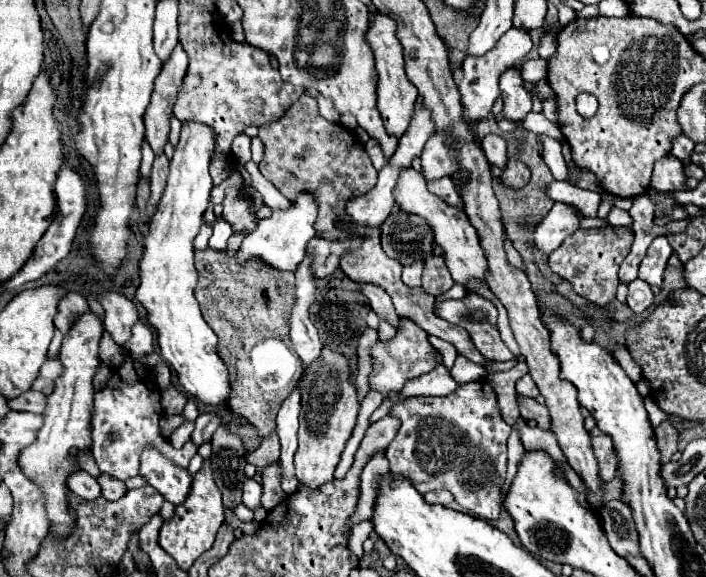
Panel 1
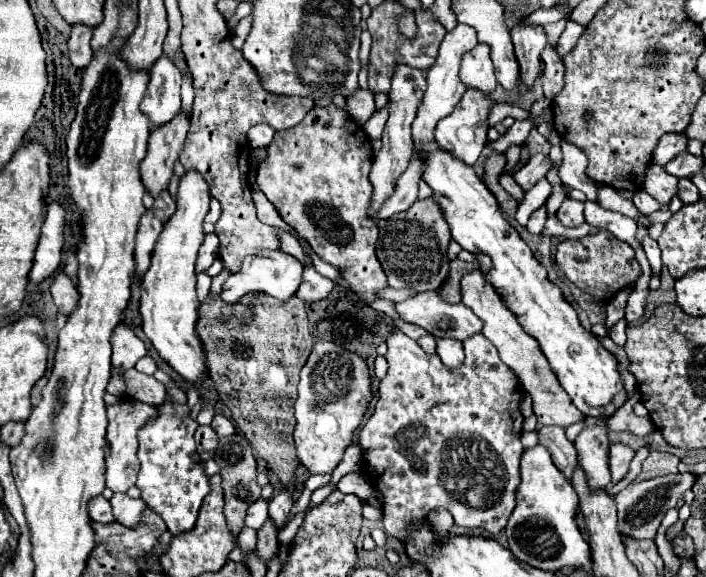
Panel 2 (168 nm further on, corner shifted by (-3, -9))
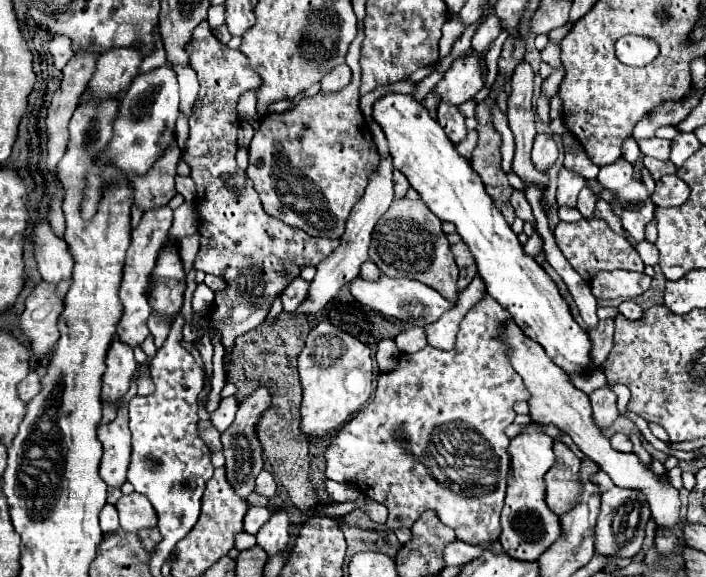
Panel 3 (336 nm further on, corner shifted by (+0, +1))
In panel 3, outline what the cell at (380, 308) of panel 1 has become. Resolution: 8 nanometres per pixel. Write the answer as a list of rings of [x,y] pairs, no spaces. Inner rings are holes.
[[[485,296],[465,314],[453,350],[443,352],[427,346],[427,352],[401,354],[391,372],[379,374],[373,400],[337,432],[327,448],[325,476],[335,482],[357,484],[369,498],[387,506],[389,518],[385,526],[389,530],[411,528],[423,510],[431,508],[463,542],[481,544],[499,538],[499,514],[505,502],[511,466],[507,454],[511,440],[505,428],[517,416],[513,404],[517,400],[529,400],[523,380],[507,360],[505,346],[497,342],[497,322],[501,318],[511,316],[491,296]]]

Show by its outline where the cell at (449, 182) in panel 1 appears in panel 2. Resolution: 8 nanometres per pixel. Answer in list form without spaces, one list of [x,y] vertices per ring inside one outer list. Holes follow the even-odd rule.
[[[418,200],[406,212],[400,212],[384,222],[380,222],[380,236],[376,242],[376,256],[388,276],[388,286],[392,288],[412,288],[412,290],[438,290],[448,278],[448,242],[450,228],[440,212],[440,206],[432,200]]]

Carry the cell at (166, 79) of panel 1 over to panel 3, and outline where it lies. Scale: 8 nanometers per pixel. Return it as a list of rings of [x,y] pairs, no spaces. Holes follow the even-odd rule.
[[[173,138],[169,148],[145,174],[131,176],[131,182],[135,186],[135,206],[149,210],[167,204],[175,196],[175,168],[179,158],[181,150],[177,146],[177,138]]]

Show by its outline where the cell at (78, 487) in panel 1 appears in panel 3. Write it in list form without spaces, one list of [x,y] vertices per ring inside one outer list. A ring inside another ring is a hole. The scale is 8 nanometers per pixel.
[[[105,504],[99,512],[99,522],[101,522],[101,530],[103,532],[113,532],[119,528],[119,518],[117,518],[117,510],[113,504]]]

